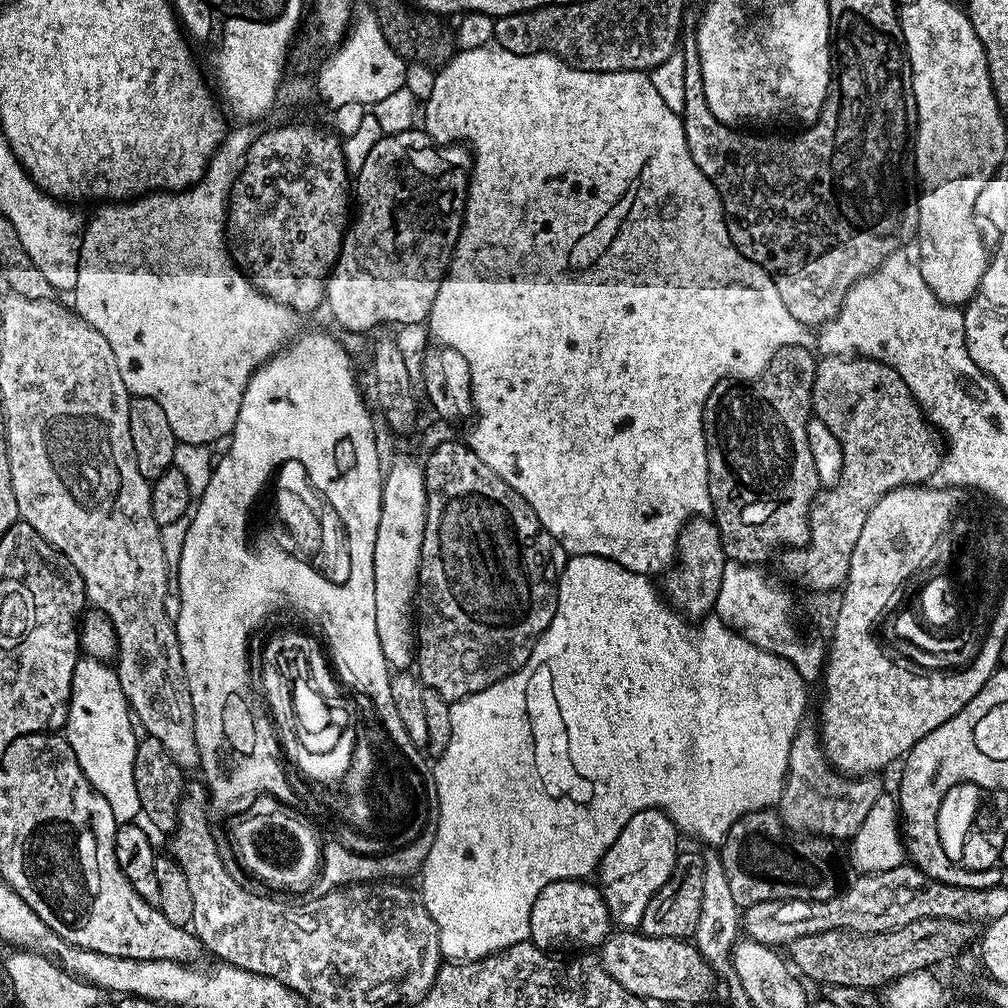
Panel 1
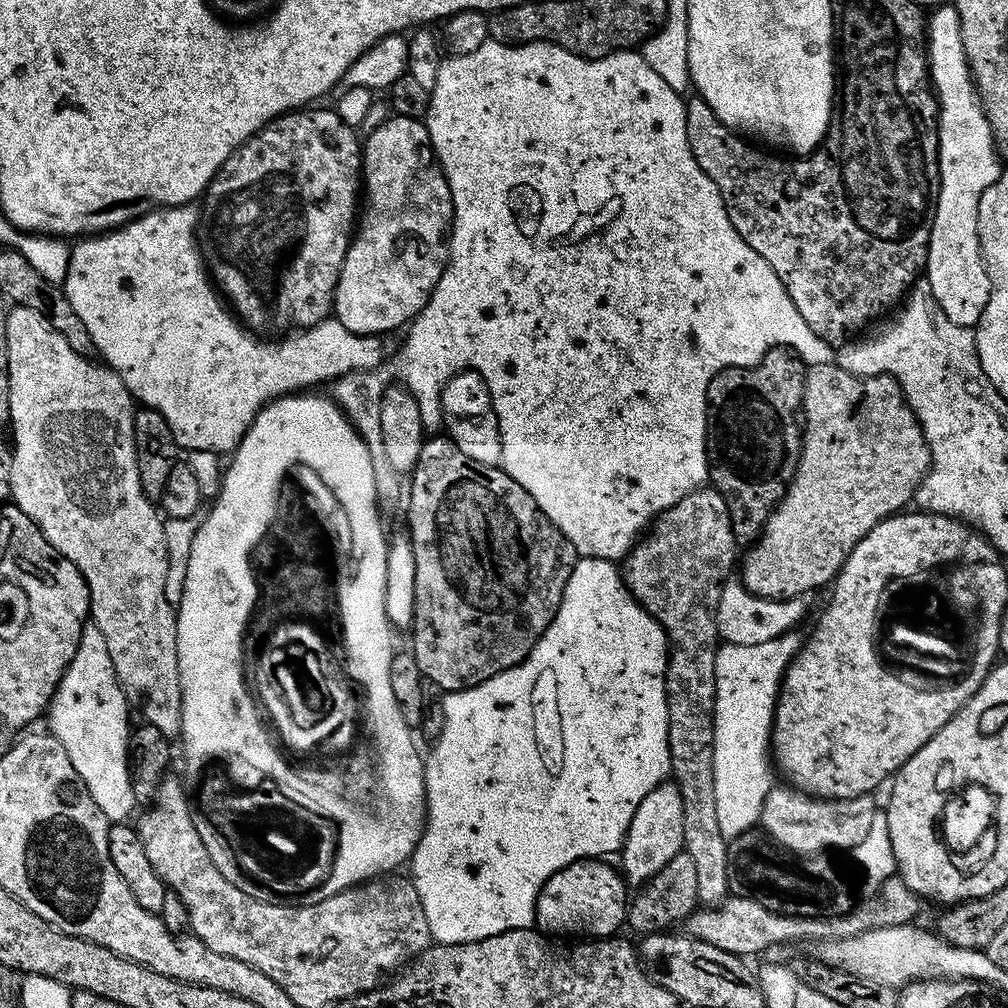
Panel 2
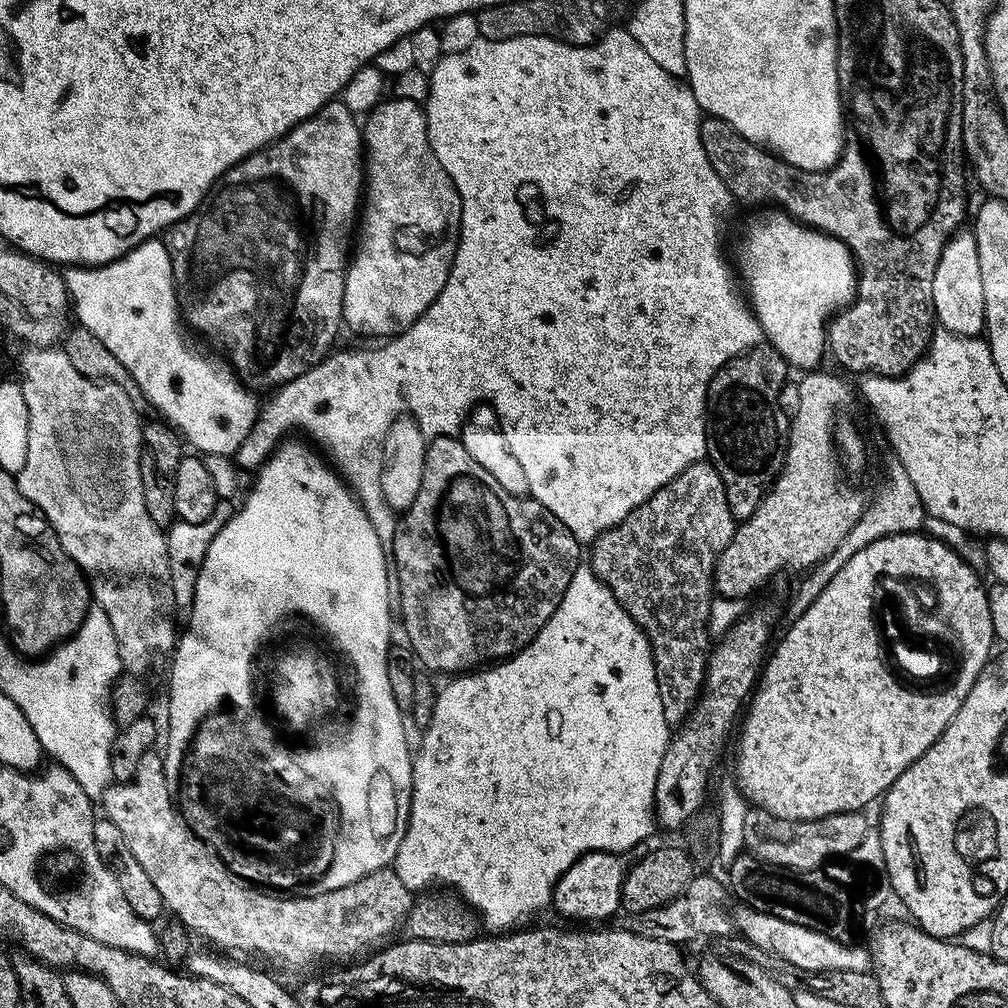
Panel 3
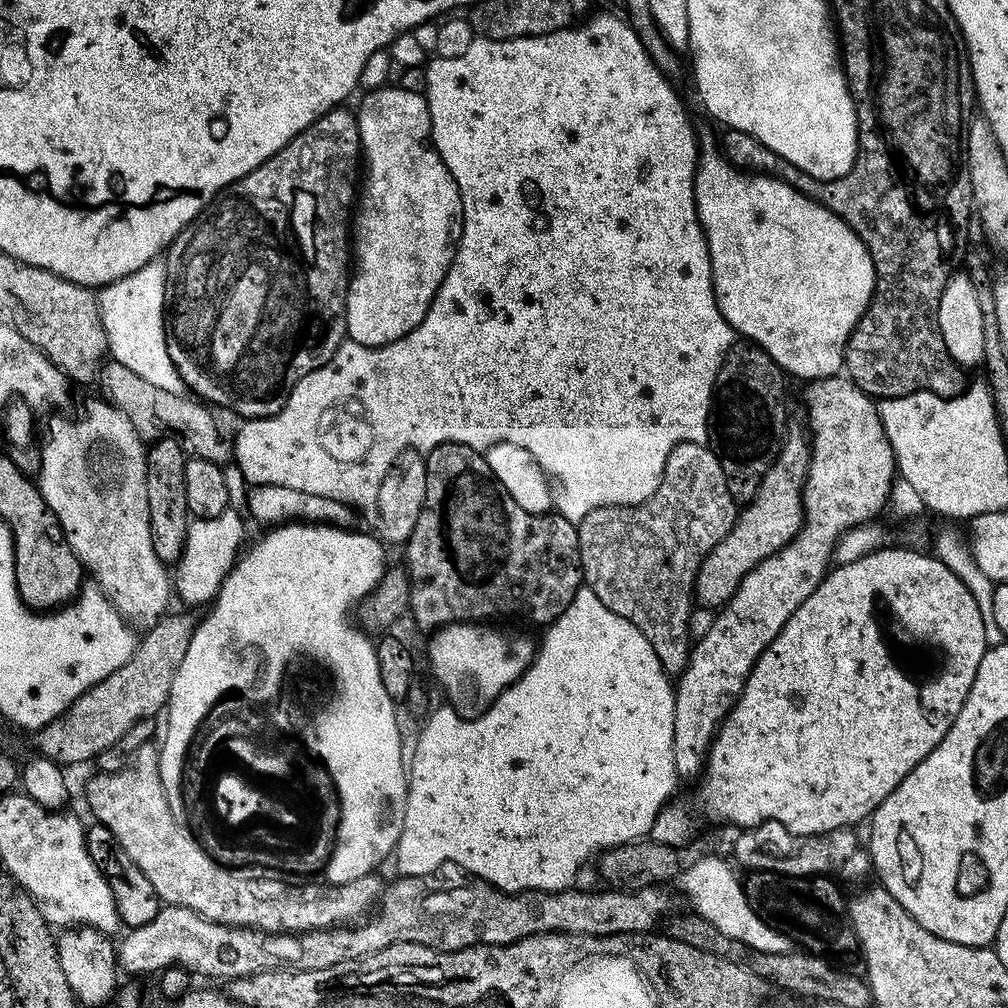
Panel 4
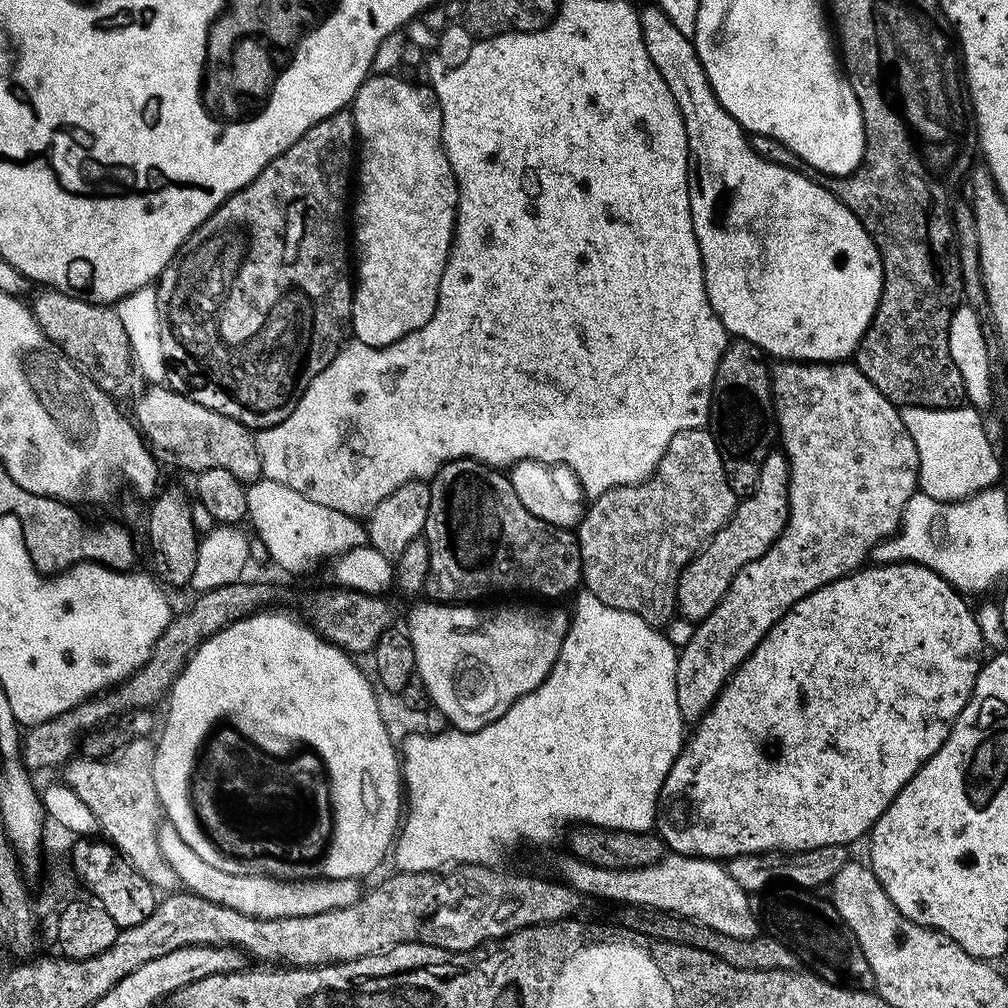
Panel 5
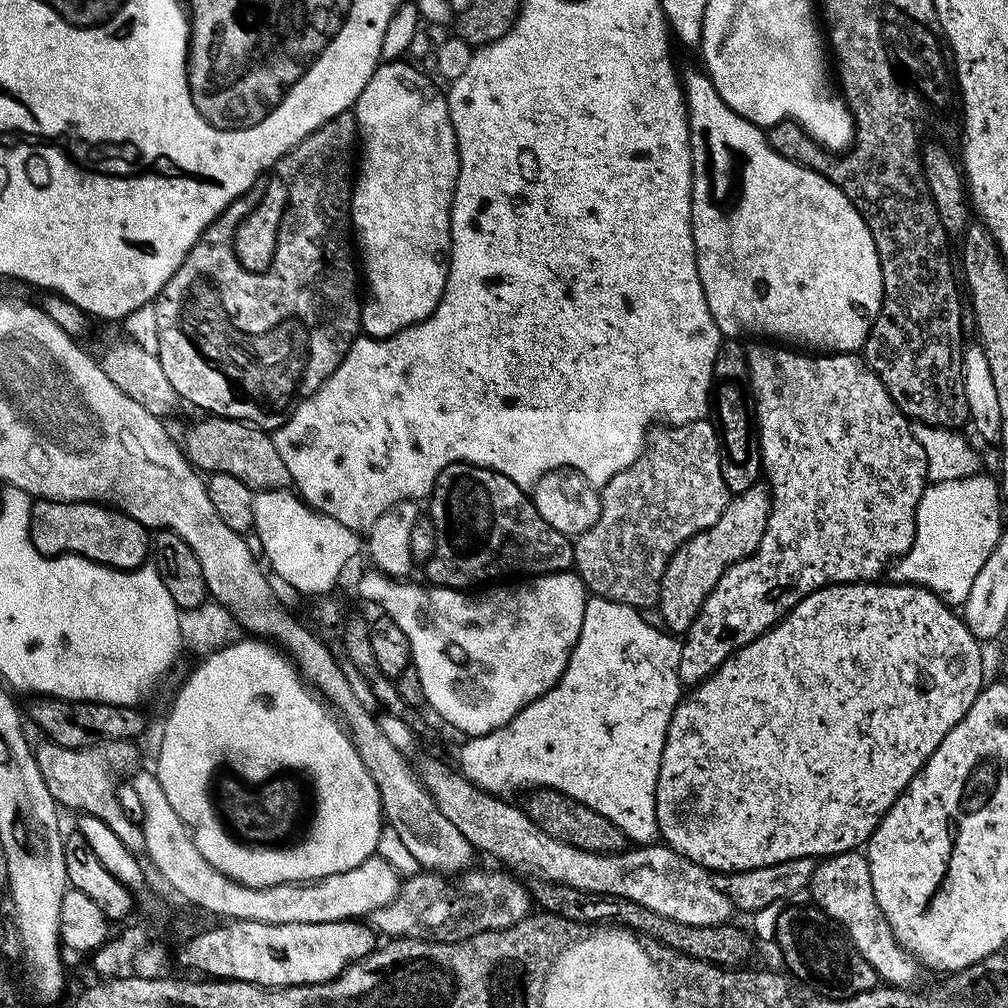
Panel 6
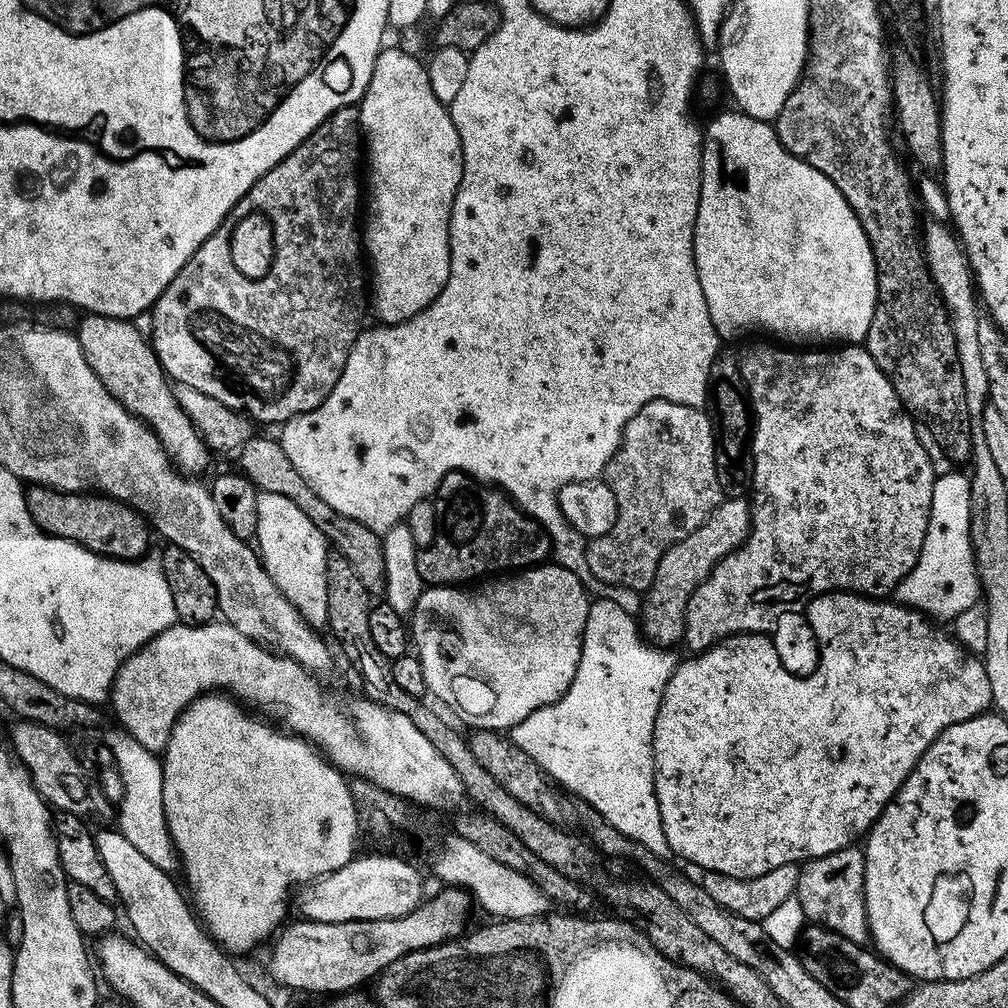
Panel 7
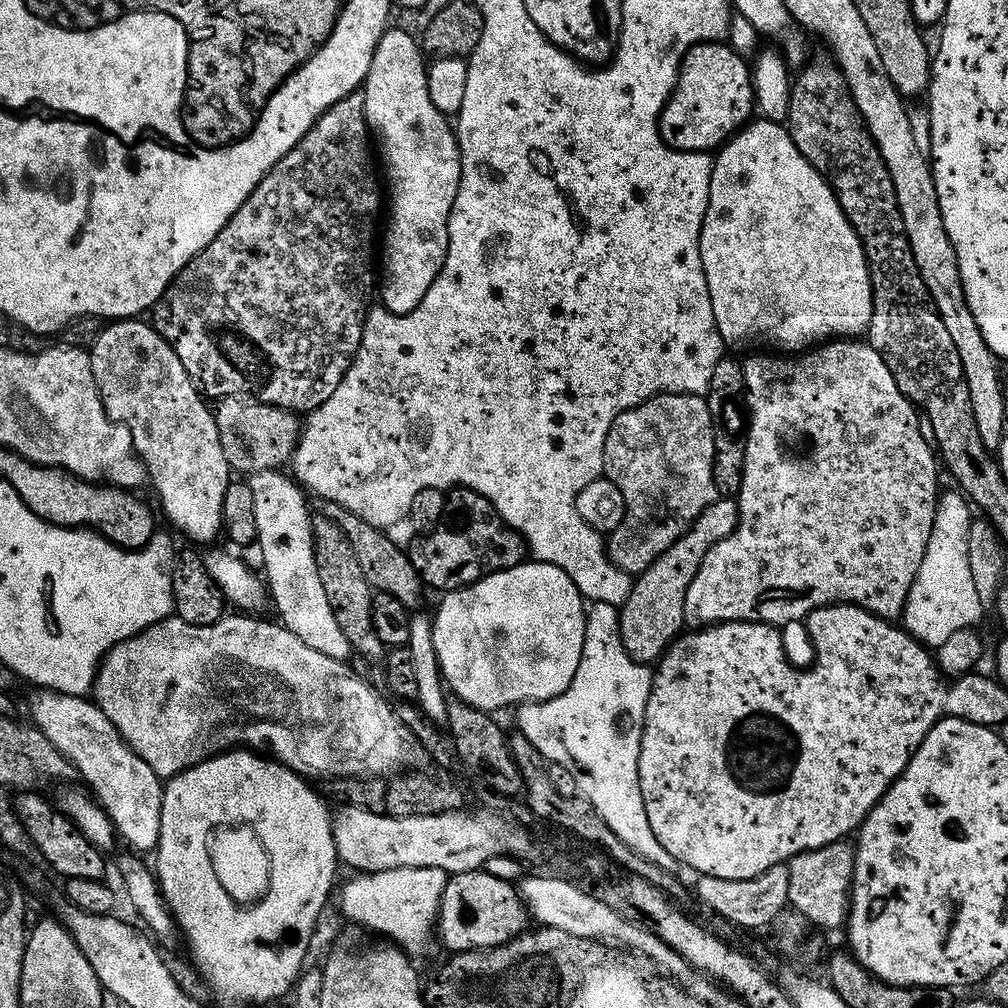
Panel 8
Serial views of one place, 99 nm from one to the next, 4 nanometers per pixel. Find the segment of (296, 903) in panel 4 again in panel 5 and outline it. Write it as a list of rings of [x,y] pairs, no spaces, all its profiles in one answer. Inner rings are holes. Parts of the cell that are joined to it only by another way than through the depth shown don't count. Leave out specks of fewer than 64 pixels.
[[[140,736],[134,742],[107,756],[104,760],[73,758],[63,765],[63,783],[68,785],[90,810],[96,819],[96,827],[115,846],[138,874],[146,878],[157,890],[172,890],[178,881],[170,862],[162,856],[158,834],[162,823],[162,809],[158,790],[154,790],[155,743],[148,736]]]

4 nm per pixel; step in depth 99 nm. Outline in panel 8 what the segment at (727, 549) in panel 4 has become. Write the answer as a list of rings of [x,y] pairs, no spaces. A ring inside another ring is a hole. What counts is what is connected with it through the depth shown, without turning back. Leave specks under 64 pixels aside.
[[[717,498],[698,514],[698,518],[667,548],[657,560],[650,562],[645,572],[633,579],[630,598],[619,605],[620,637],[626,654],[639,664],[655,665],[664,651],[672,645],[673,640],[681,635],[685,627],[684,603],[686,589],[694,582],[694,574],[698,574],[698,566],[702,566],[702,558],[706,558],[706,550],[714,546],[726,534],[730,534],[738,526],[740,505],[732,498]]]

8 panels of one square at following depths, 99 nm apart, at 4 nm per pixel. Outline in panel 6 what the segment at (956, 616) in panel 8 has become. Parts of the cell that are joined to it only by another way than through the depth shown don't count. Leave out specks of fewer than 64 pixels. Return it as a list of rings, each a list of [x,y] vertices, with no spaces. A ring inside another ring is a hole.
[[[984,475],[929,483],[925,487],[916,511],[914,542],[907,554],[887,569],[891,583],[917,584],[950,605],[963,605],[978,570],[990,558],[1002,531],[1000,485],[995,475]]]

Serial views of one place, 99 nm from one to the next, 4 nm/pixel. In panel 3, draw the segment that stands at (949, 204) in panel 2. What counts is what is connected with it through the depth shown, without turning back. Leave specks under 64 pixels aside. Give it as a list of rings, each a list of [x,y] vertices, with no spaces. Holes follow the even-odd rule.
[[[957,231],[945,243],[938,270],[934,270],[934,310],[939,327],[959,336],[979,337],[984,327],[984,295],[982,294],[982,266],[978,266],[976,237],[971,231]]]

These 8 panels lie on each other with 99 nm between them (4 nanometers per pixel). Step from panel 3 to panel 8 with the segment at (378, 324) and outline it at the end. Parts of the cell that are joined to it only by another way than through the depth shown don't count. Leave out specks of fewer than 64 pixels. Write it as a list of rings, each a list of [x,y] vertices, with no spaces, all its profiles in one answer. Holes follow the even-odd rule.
[[[389,27],[381,34],[376,49],[372,51],[370,70],[362,85],[369,129],[380,135],[378,152],[384,155],[382,172],[388,175],[386,196],[392,199],[392,232],[382,236],[384,281],[378,284],[378,300],[380,296],[382,307],[394,314],[410,314],[410,310],[426,298],[426,290],[430,290],[434,278],[438,278],[446,262],[448,219],[460,181],[460,145],[456,143],[456,133],[449,117],[441,114],[438,106],[430,102],[430,90],[426,90],[427,77],[426,56],[417,37],[415,40],[402,29]]]

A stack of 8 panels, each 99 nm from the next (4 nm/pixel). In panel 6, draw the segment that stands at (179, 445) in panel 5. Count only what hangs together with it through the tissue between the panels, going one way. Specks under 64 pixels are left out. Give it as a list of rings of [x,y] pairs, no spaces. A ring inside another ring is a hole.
[[[205,415],[204,420],[192,424],[188,433],[182,439],[182,447],[189,464],[204,474],[221,472],[238,478],[238,482],[246,482],[246,486],[256,492],[274,492],[277,490],[288,490],[293,487],[290,478],[290,470],[282,463],[278,455],[278,448],[274,446],[271,435],[265,429],[258,428],[254,424],[246,424],[243,420],[228,420],[225,416]]]

